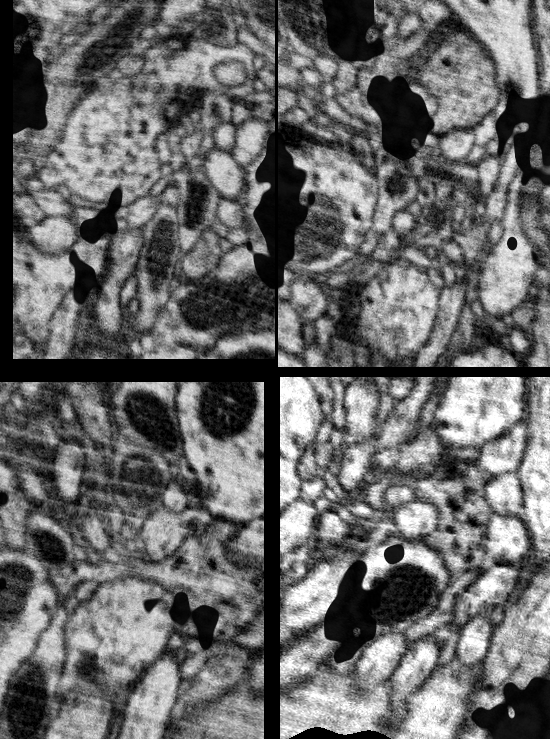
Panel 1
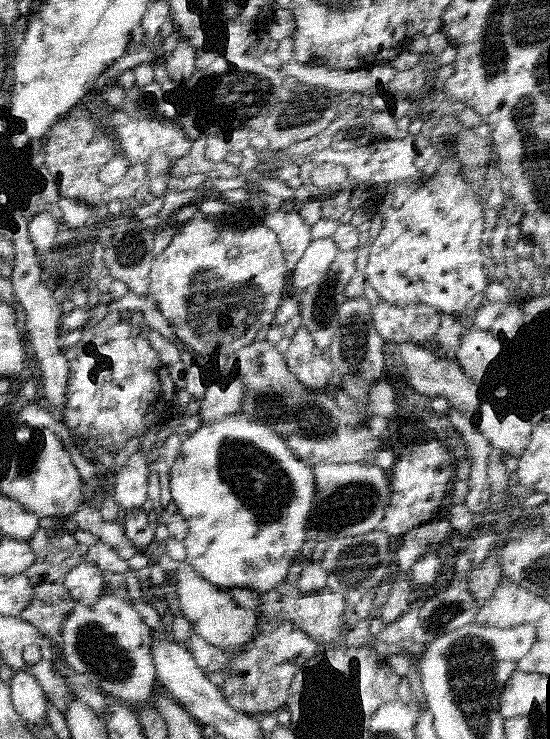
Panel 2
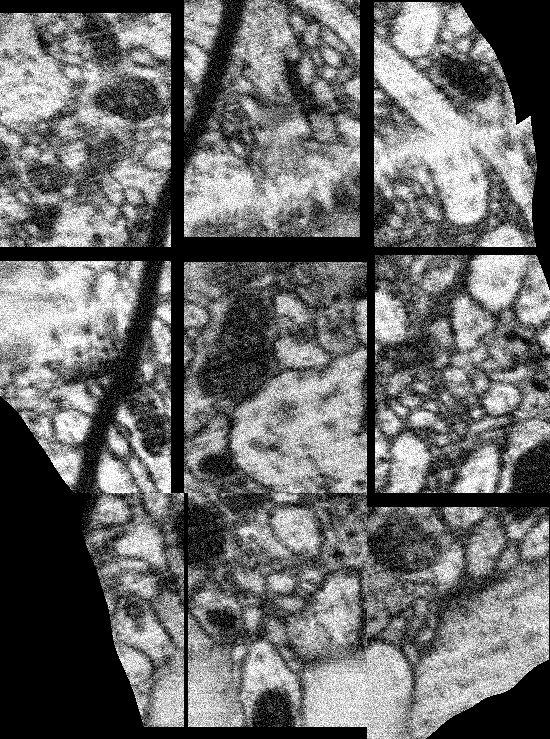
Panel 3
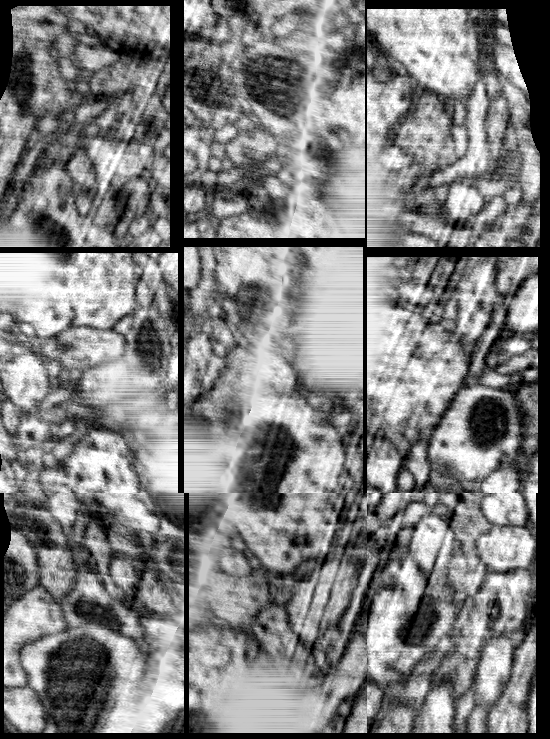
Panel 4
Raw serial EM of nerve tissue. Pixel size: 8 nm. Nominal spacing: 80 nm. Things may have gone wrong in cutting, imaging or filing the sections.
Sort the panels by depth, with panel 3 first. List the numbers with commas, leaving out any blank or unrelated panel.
3, 1, 2, 4

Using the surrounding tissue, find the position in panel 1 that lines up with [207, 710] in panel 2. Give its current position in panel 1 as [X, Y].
[251, 641]

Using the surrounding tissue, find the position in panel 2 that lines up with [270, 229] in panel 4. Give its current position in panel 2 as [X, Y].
[232, 240]

